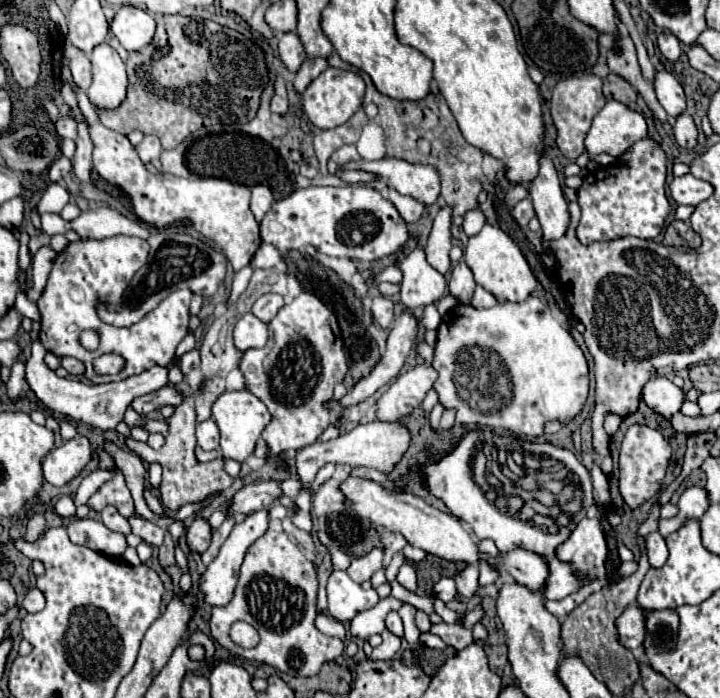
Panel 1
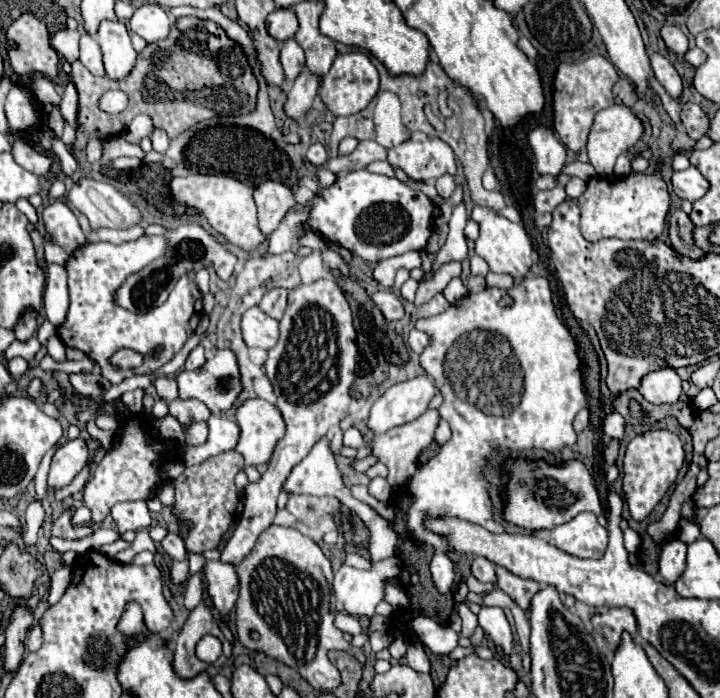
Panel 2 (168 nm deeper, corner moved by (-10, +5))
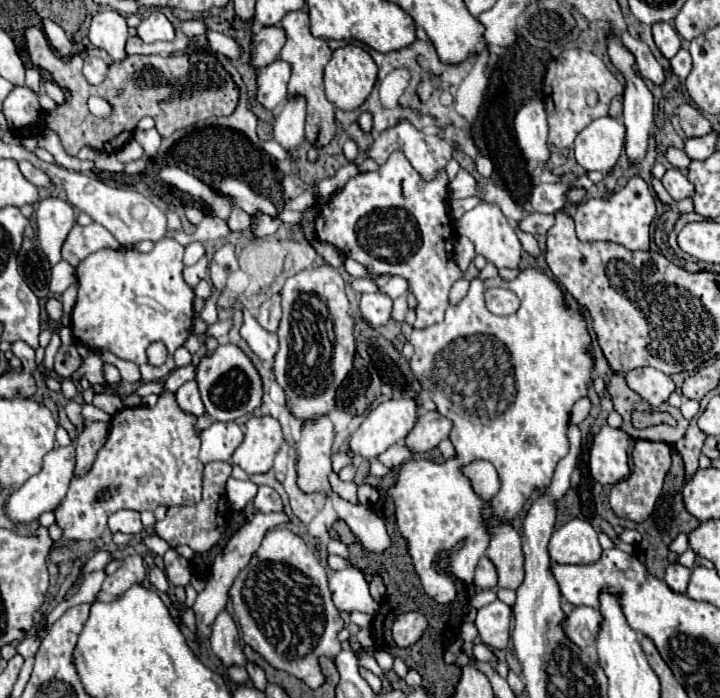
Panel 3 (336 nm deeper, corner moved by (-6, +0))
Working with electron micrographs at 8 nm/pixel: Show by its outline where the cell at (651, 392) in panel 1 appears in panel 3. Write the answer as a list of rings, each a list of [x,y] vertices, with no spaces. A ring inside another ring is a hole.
[[[640,367],[626,373],[626,381],[628,381],[628,387],[636,391],[652,407],[658,407],[660,403],[664,403],[668,395],[676,389],[668,375],[652,367]]]

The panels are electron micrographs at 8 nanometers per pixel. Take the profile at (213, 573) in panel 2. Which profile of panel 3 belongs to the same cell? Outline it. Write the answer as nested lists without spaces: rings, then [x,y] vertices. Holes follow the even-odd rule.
[[[222,611],[214,625],[212,625],[212,635],[210,635],[210,643],[212,643],[212,651],[220,657],[220,661],[226,667],[246,667],[246,657],[240,645],[240,637],[238,637],[238,629],[236,623],[232,621],[232,617]]]

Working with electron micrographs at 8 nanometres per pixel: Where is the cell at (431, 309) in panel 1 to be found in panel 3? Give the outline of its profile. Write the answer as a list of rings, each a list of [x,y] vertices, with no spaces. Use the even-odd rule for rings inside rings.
[[[396,151],[378,171],[360,173],[350,179],[316,217],[318,239],[362,263],[370,277],[390,275],[406,279],[408,293],[418,301],[416,329],[424,329],[444,319],[448,291],[464,277],[452,253],[458,235],[456,223],[446,209],[448,183],[446,169],[440,169],[434,181],[422,181],[404,153]]]

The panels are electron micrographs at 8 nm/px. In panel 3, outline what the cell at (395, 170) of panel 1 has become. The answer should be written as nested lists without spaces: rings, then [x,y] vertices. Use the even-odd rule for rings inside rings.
[[[406,119],[398,121],[394,127],[388,127],[386,131],[378,133],[376,139],[374,139],[374,143],[372,143],[372,147],[370,147],[370,151],[368,151],[368,157],[374,159],[378,165],[382,165],[382,163],[388,159],[388,155],[390,155],[392,151],[396,151],[396,149],[404,151],[406,157],[408,157],[408,161],[412,163],[412,167],[414,167],[420,175],[426,175],[426,177],[430,177],[430,179],[434,179],[436,173],[438,173],[442,167],[446,167],[446,163],[452,159],[452,145],[450,145],[448,141],[444,141],[444,139],[440,139],[440,137],[436,137],[436,135],[426,135],[426,133],[422,133],[418,127],[414,127],[414,125],[412,125],[410,121],[406,121]]]

